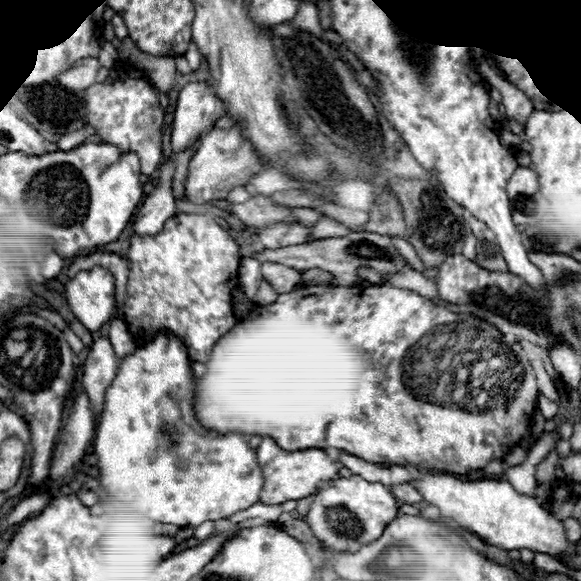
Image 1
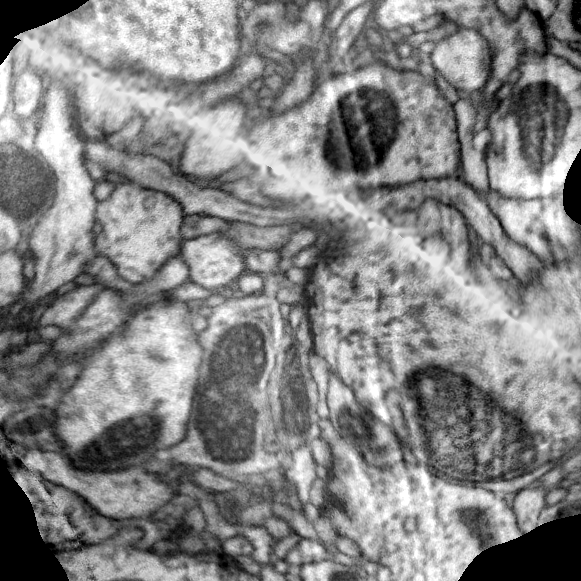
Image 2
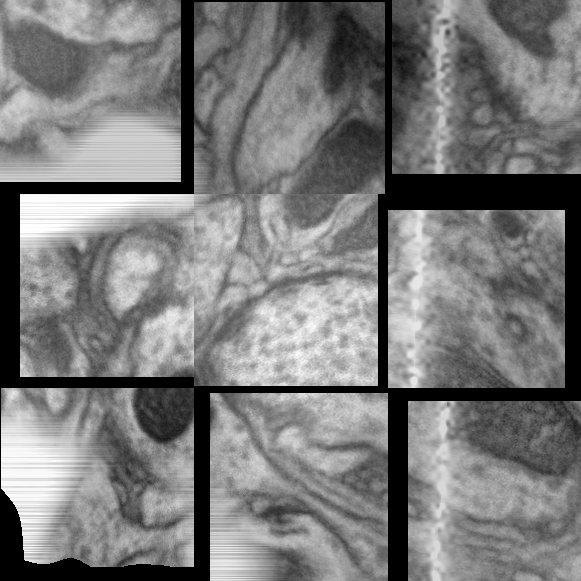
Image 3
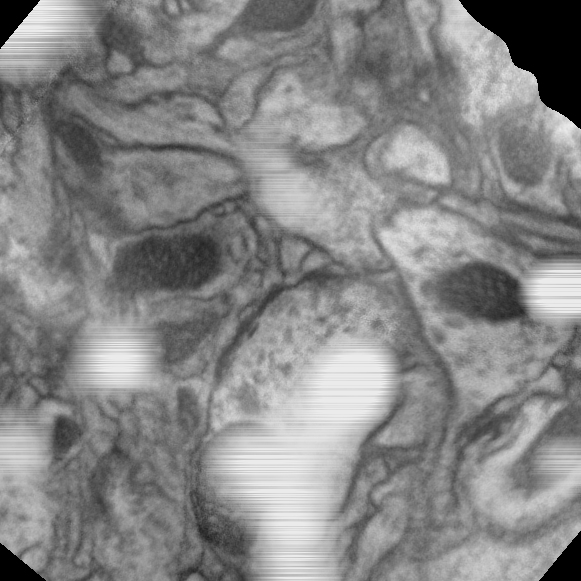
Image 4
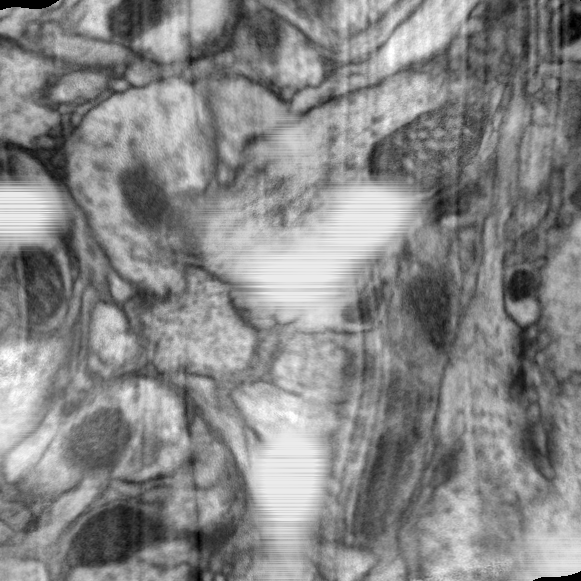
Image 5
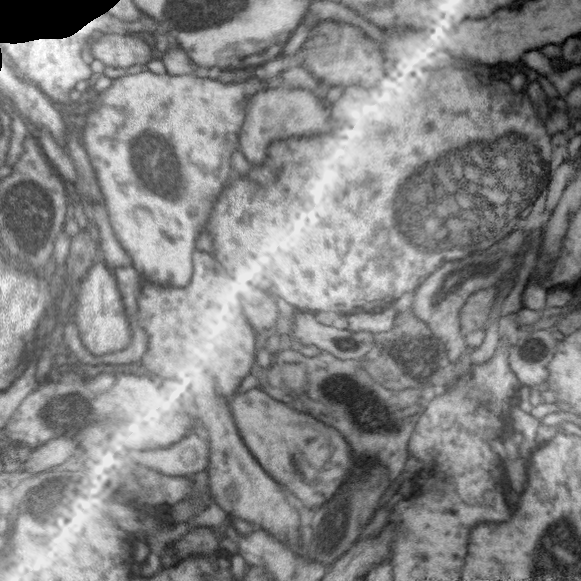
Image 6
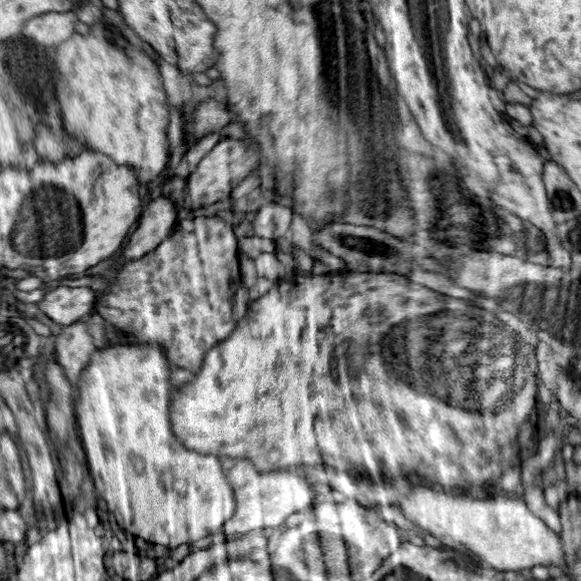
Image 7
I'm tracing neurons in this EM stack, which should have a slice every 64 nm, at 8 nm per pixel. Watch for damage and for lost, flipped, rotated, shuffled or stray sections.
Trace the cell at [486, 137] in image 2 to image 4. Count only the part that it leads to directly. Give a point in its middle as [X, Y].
[503, 407]

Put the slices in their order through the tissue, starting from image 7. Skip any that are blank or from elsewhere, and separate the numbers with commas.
7, 1, 5, 6, 4, 3, 2

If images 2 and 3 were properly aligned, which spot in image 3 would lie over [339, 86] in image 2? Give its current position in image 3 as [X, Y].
[125, 398]

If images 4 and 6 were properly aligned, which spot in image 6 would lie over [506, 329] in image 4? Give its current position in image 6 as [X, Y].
[173, 130]

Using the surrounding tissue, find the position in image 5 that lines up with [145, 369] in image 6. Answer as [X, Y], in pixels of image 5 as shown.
[158, 369]

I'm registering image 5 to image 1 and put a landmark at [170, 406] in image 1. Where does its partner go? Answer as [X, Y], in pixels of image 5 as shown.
[149, 227]

